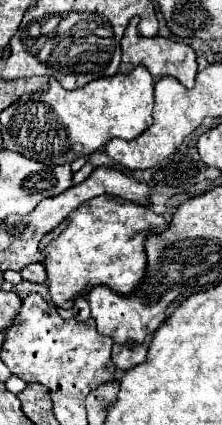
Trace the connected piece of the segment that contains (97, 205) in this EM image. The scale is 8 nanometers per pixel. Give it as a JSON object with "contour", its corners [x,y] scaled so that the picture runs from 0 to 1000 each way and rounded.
{"contour":[[[441,459],[369,478],[315,501],[297,539],[252,558],[207,562],[198,628],[216,642],[216,680],[252,722],[324,727],[333,708],[396,694],[441,671],[495,675],[532,694],[595,694],[658,652],[658,558],[694,544],[739,544],[757,520],[703,506],[676,487],[532,468],[514,459]]]}

